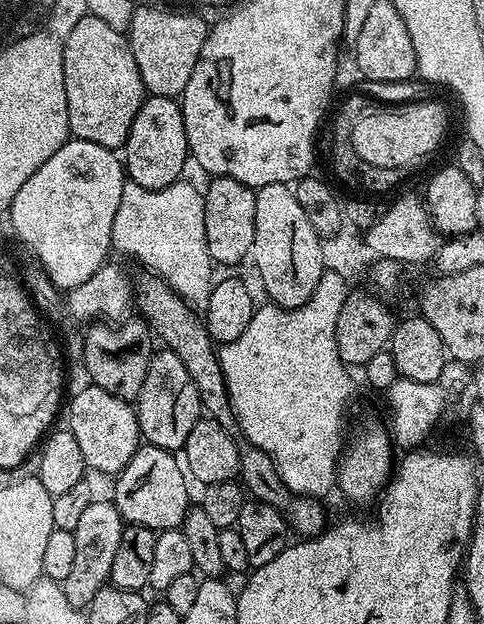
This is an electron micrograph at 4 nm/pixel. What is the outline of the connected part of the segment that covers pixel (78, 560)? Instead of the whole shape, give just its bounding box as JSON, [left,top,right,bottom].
[63,498,124,608]

